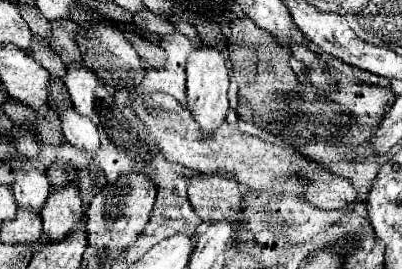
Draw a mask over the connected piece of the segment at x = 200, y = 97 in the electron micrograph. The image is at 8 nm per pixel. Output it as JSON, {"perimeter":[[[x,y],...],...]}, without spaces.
{"perimeter":[[[197,48],[187,60],[187,108],[191,110],[195,122],[201,126],[203,136],[211,136],[225,122],[229,110],[227,90],[229,70],[223,56],[215,48]]]}

